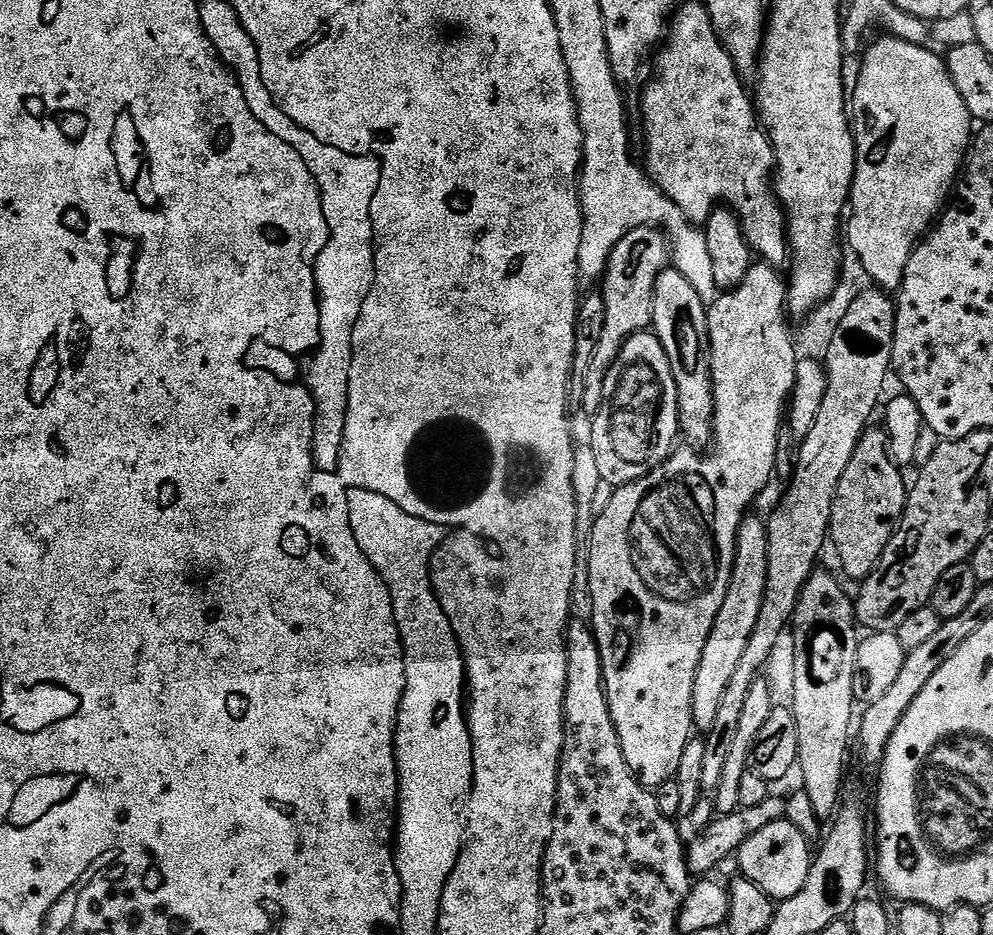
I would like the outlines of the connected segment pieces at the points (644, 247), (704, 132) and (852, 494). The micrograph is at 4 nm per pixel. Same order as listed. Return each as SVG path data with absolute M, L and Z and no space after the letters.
M655 226L647 228L635 228L614 246L614 250L608 259L608 267L604 270L602 277L602 295L606 302L606 326L602 326L602 338L598 338L598 346L594 350L594 358L590 362L590 374L586 374L584 379L584 403L585 409L589 408L592 414L599 413L604 404L604 383L608 377L608 371L612 369L612 363L618 358L622 346L636 332L643 332L651 329L652 311L654 310L654 296L656 290L656 279L661 272L670 264L670 245L667 235Z
M681 3L671 17L666 39L655 56L656 77L645 86L644 97L640 100L640 112L644 115L642 164L647 175L676 203L678 210L682 210L692 224L704 226L713 211L723 204L727 205L740 220L751 251L773 268L783 269L783 264L785 267L789 263L790 249L786 213L776 197L772 181L776 149L772 147L772 138L758 119L758 109L749 89L747 92L740 81L743 80L742 74L724 49L724 43L718 38L703 3Z
M869 427L862 434L858 446L854 450L854 458L850 458L850 466L846 466L846 474L842 474L842 482L838 482L838 494L832 511L831 543L836 543L836 552L840 555L840 564L844 572L855 582L862 582L875 570L886 546L896 533L900 519L904 517L904 507L908 504L909 485L904 485L901 465L892 458L888 448L888 434L883 427Z

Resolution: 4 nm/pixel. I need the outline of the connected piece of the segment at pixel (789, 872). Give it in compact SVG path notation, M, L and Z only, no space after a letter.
M787 818L774 822L758 834L754 834L739 850L738 861L747 879L752 880L773 901L779 902L794 898L802 886L806 886L806 876L810 874L810 866L814 859L813 849L808 849L809 837L798 830Z

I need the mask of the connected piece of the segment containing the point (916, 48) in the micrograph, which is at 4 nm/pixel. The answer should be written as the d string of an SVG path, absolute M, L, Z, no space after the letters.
M884 34L881 40L875 40L873 39L867 45L866 51L859 61L859 63L861 62L860 77L856 80L856 89L853 92L851 89L850 92L850 123L856 137L856 173L852 179L850 215L846 220L846 244L848 240L853 254L860 259L865 274L872 279L869 281L883 291L892 294L899 289L900 283L904 281L906 266L914 254L916 245L933 227L934 221L941 215L942 209L949 203L950 197L953 195L954 185L961 175L970 151L970 145L974 139L974 121L972 115L966 110L966 102L962 102L962 94L958 94L958 86L954 86L954 78L950 78L948 61L941 53L939 56L938 53L931 52L931 47L908 42L891 34Z

